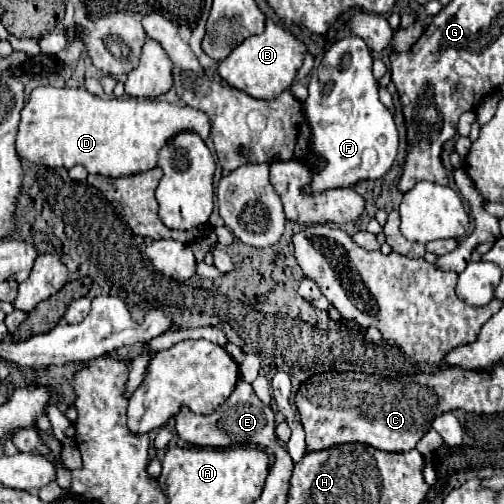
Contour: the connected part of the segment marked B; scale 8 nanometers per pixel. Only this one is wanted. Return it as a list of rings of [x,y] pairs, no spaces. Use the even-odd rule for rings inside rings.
[[[266,21],[266,29],[260,35],[252,35],[242,41],[224,61],[220,61],[218,75],[234,89],[248,93],[254,99],[276,99],[282,91],[290,89],[296,79],[296,71],[300,69],[306,55],[306,47],[302,41],[292,37],[284,27]]]

